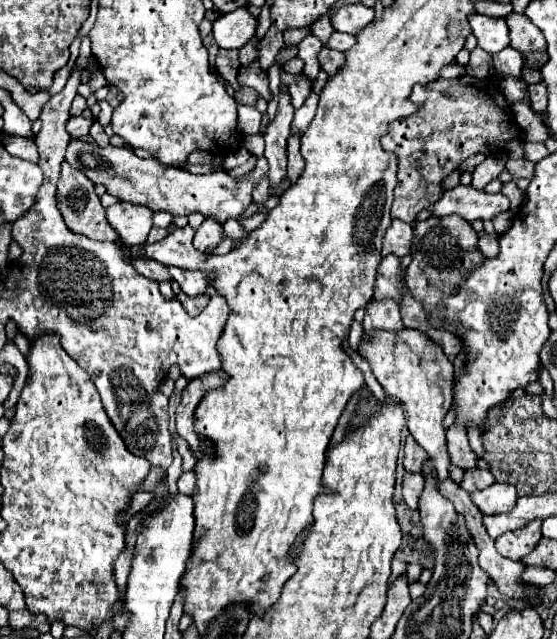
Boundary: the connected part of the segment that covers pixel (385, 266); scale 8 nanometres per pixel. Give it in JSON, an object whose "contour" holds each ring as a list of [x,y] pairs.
{"contour":[[[395,255],[383,257],[377,267],[377,277],[373,285],[373,299],[395,299],[401,303],[401,283],[399,283],[399,259]]]}

